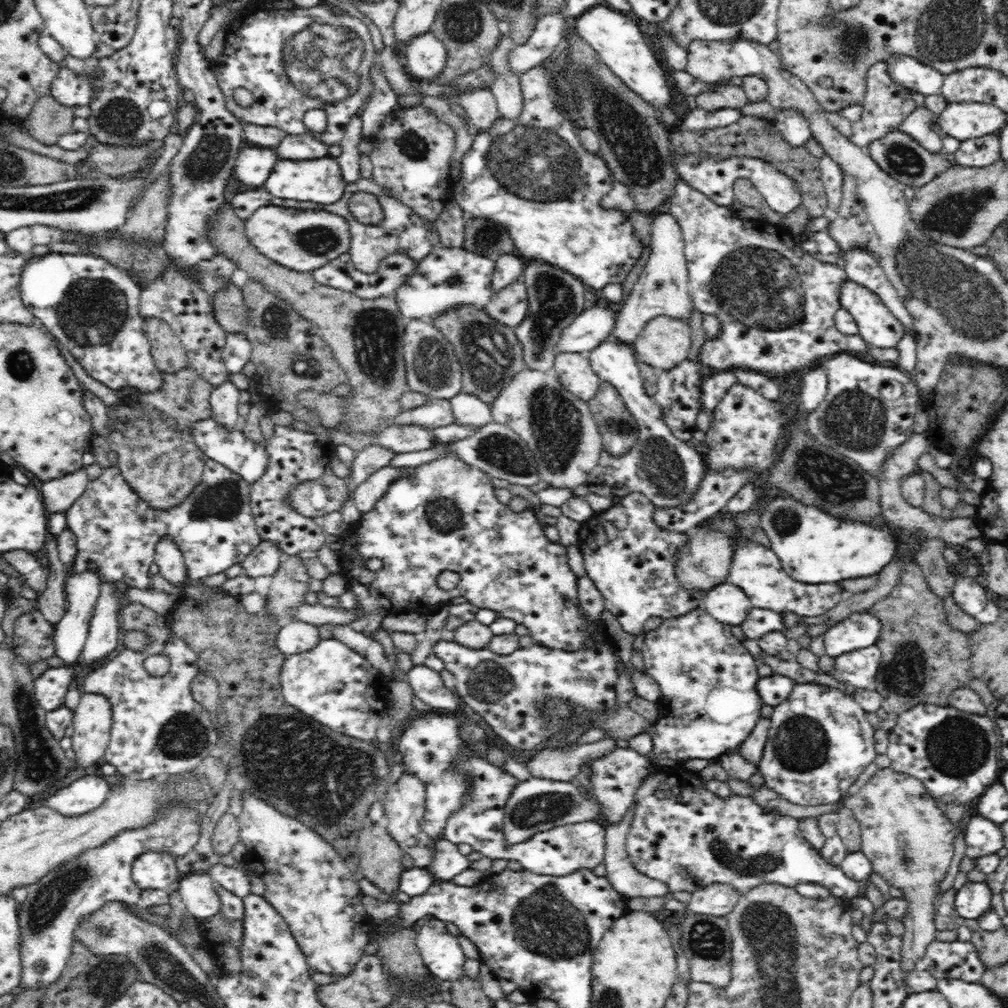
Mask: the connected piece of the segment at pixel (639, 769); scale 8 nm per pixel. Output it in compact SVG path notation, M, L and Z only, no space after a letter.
M630 747L612 748L603 755L598 755L589 762L589 781L593 785L594 793L598 800L607 805L607 816L616 824L624 818L628 808L634 802L634 795L643 787L644 780L652 769L652 762L647 755L640 754Z

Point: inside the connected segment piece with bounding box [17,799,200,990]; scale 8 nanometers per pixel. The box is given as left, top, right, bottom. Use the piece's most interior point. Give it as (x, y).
(55, 906)

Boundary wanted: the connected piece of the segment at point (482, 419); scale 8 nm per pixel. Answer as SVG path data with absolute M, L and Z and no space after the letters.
M461 392L449 401L454 423L460 426L483 427L485 424L494 422L491 405L480 400L478 396Z

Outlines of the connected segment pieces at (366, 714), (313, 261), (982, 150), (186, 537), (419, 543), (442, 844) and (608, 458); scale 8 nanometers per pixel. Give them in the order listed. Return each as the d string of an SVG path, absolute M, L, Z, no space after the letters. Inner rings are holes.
M321 639L309 652L286 656L281 669L282 698L294 710L346 736L376 743L376 730L386 713L389 690L378 686L382 675L366 658L358 655L346 642Z
M266 206L257 209L250 218L243 221L246 240L259 254L282 267L298 272L311 272L328 264L337 256L349 252L351 235L349 225L344 218L320 210L302 210L278 206Z
M997 133L961 141L960 148L954 153L960 166L983 168L995 164L1000 158L1000 141Z
M205 457L202 480L184 504L168 512L159 512L137 495L117 466L105 468L65 512L66 526L77 546L71 574L95 570L102 583L150 588L149 566L154 560L157 544L164 538L172 539L180 547L191 579L220 574L234 564L241 564L261 542L250 498L250 483L232 469Z
M444 448L444 451L443 455L438 455L432 461L416 467L402 467L400 478L389 484L374 508L362 514L358 530L346 538L358 540L358 544L344 546L348 566L342 562L342 570L346 570L348 588L356 594L358 606L366 610L364 618L350 622L349 626L376 643L371 634L383 629L380 624L384 616L380 616L380 612L384 614L396 608L443 606L456 596L464 596L467 602L478 608L494 610L500 618L524 624L540 645L566 652L586 649L587 643L596 636L598 625L580 607L579 578L568 566L566 545L548 540L543 525L530 508L516 513L498 501L491 477L483 469L468 464L455 450ZM367 558L379 558L383 562L382 568L372 571L354 566L362 564ZM444 571L454 571L460 575L461 580L456 588L446 591L439 587L437 579Z
M441 838L433 848L432 864L428 869L437 881L452 881L456 874L469 868L469 860L457 847L457 844Z
M604 340L587 356L599 379L610 383L619 392L640 425L637 445L630 452L619 457L602 452L599 456L599 463L589 475L591 492L618 497L630 492L642 492L655 508L674 508L688 504L690 498L698 492L698 486L706 473L704 459L686 441L676 438L664 423L662 407L645 391L643 377L638 374L634 348Z

